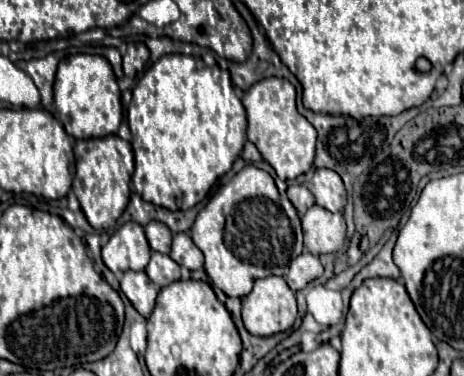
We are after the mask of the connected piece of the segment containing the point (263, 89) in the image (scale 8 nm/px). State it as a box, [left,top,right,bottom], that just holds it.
[242,79,316,181]

